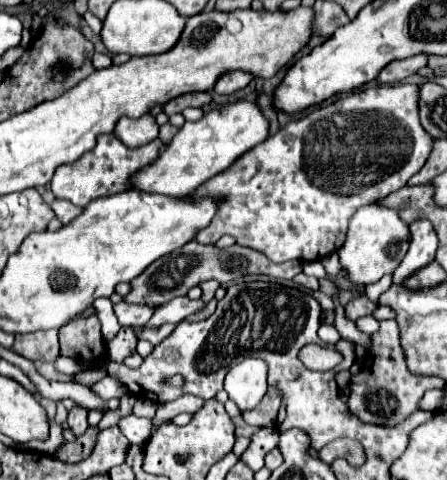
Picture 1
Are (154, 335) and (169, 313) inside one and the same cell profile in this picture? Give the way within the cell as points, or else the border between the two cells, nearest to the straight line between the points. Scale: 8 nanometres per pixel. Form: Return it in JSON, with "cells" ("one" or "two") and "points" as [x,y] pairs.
{"cells":"two","points":[[147,325],[148,327],[159,327],[166,323],[173,323],[176,325]]}

